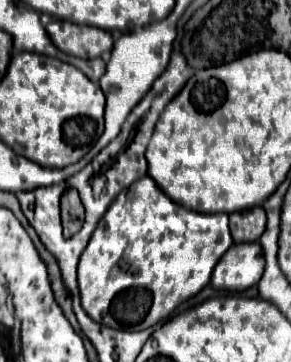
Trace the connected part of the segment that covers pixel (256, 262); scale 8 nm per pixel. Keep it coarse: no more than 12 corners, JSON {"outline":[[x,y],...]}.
{"outline":[[260,242],[232,244],[214,266],[216,288],[250,288],[264,270]]}

